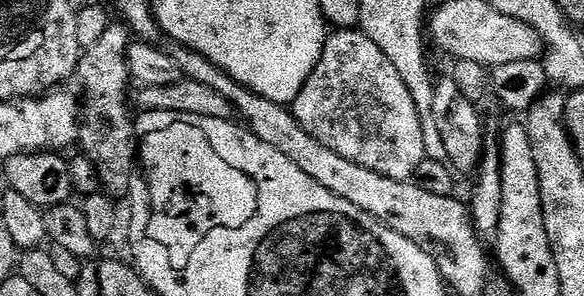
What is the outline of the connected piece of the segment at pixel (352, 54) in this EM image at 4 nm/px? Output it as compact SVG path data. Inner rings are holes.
M335 29L328 34L321 61L317 61L317 69L313 69L301 93L297 93L293 114L305 133L317 137L325 149L333 149L333 153L345 157L345 161L353 161L353 165L365 165L365 169L381 173L381 177L414 180L418 166L427 158L421 113L413 101L413 93L409 93L409 85L401 81L401 73L397 73L393 61L389 61L389 57L385 57L385 53L373 45L362 29Z

